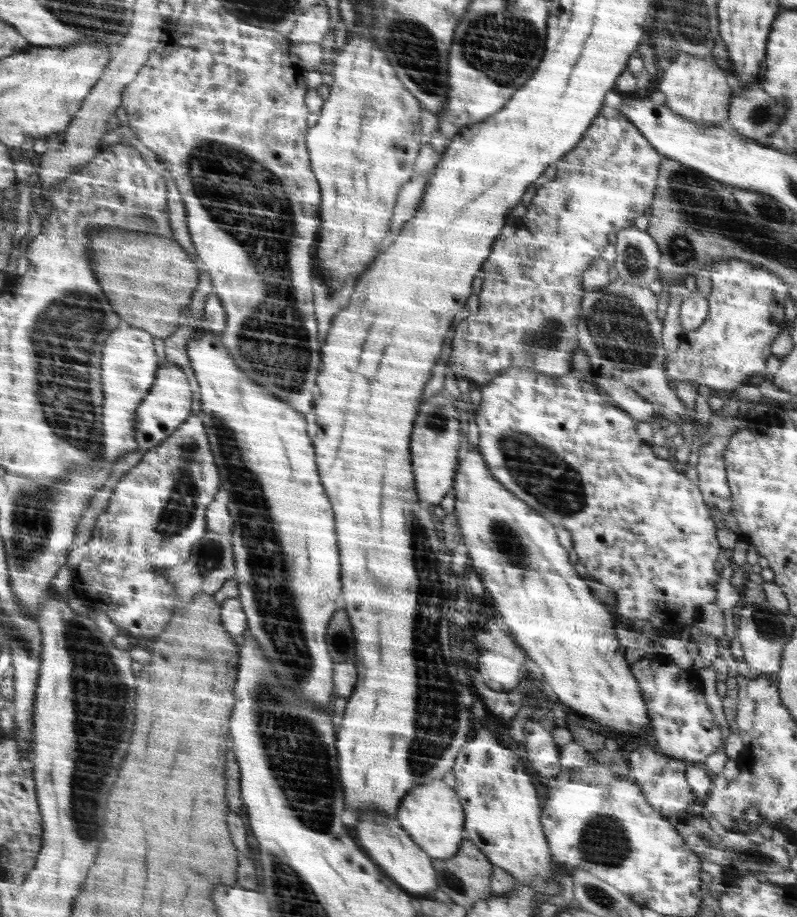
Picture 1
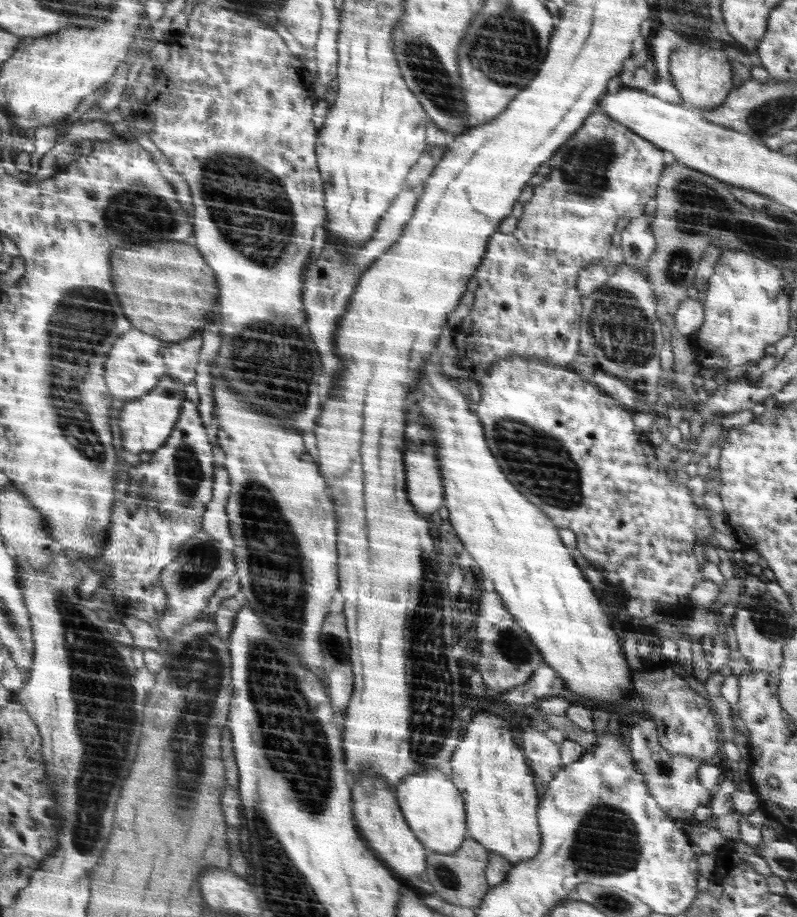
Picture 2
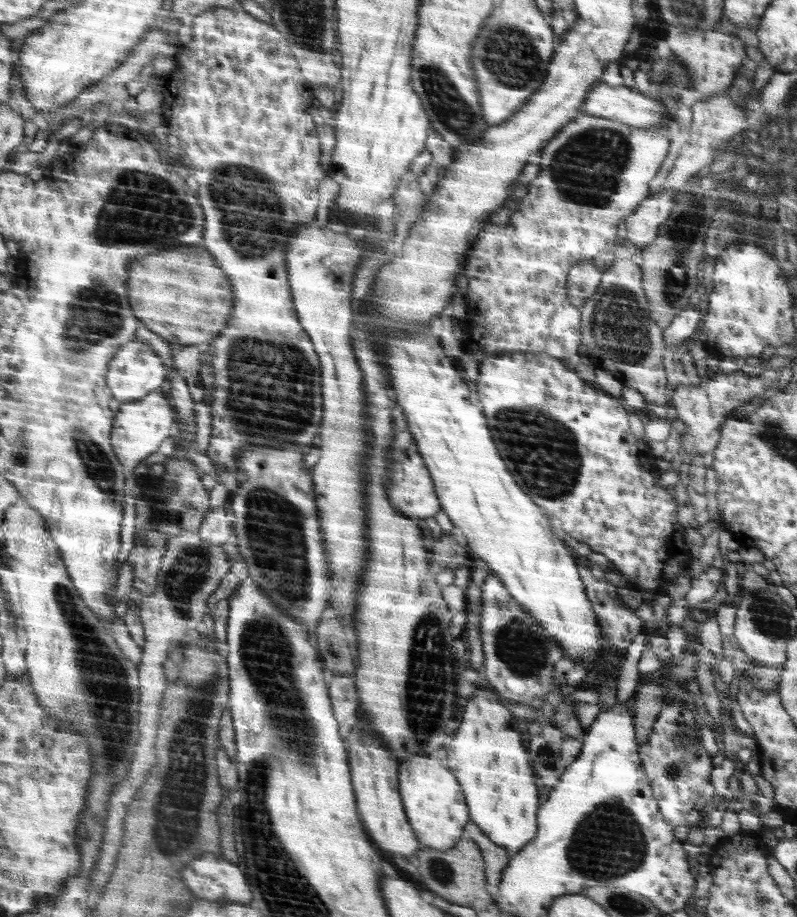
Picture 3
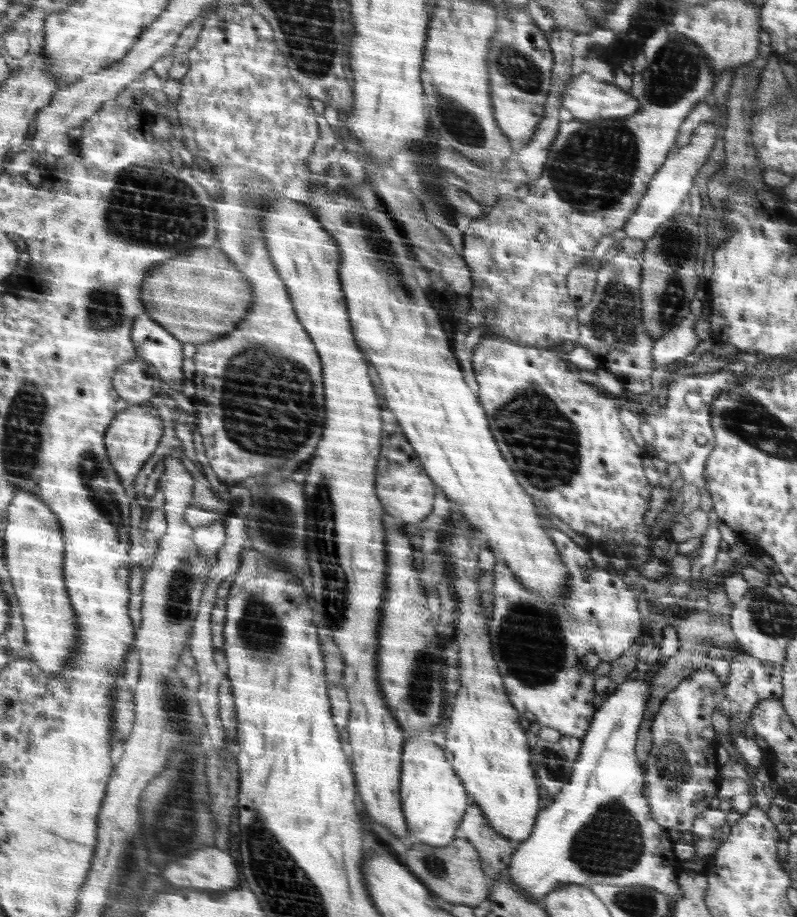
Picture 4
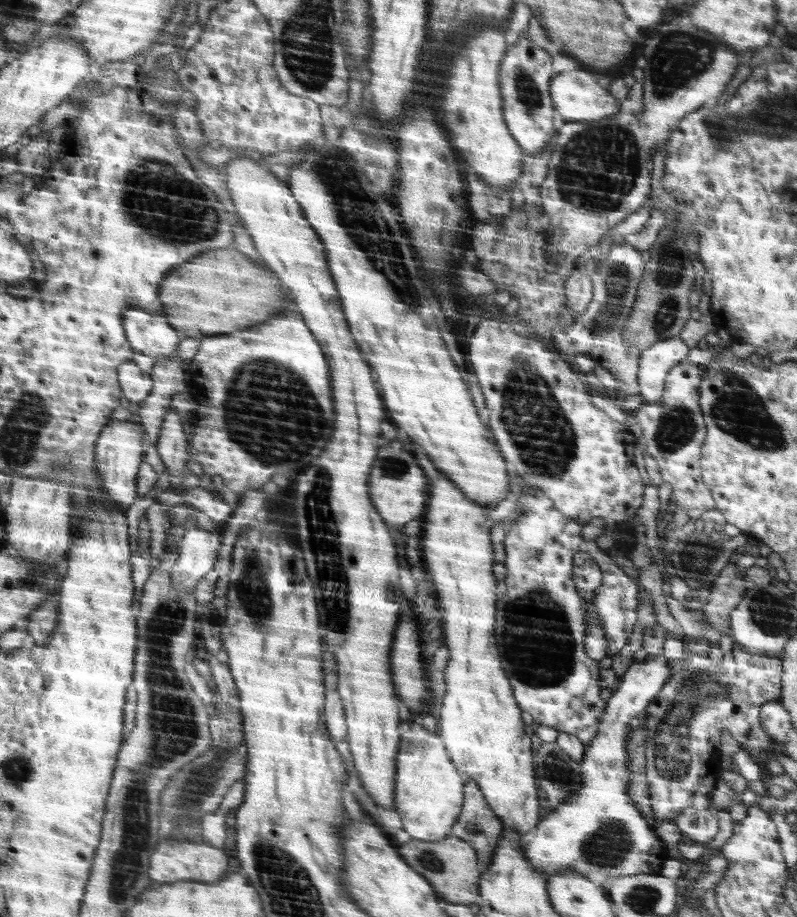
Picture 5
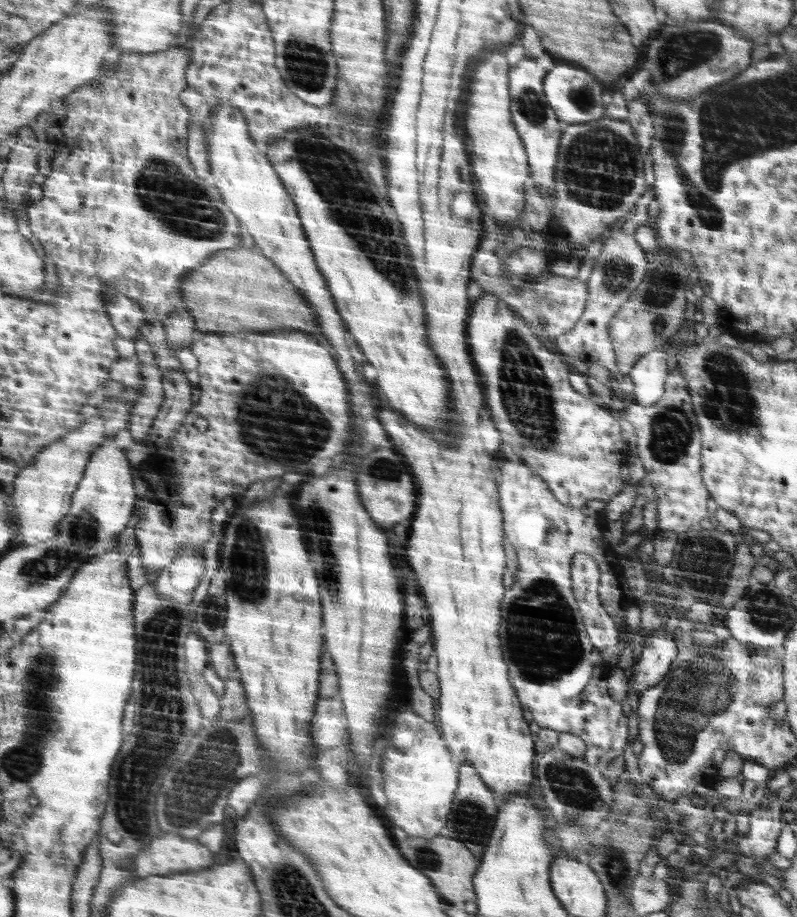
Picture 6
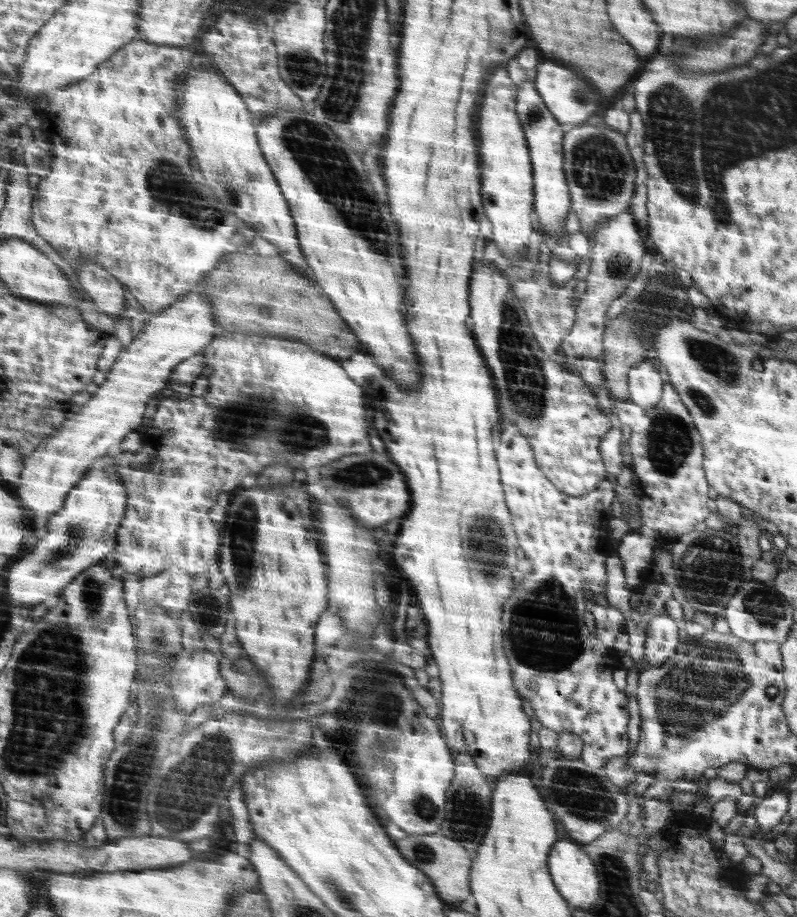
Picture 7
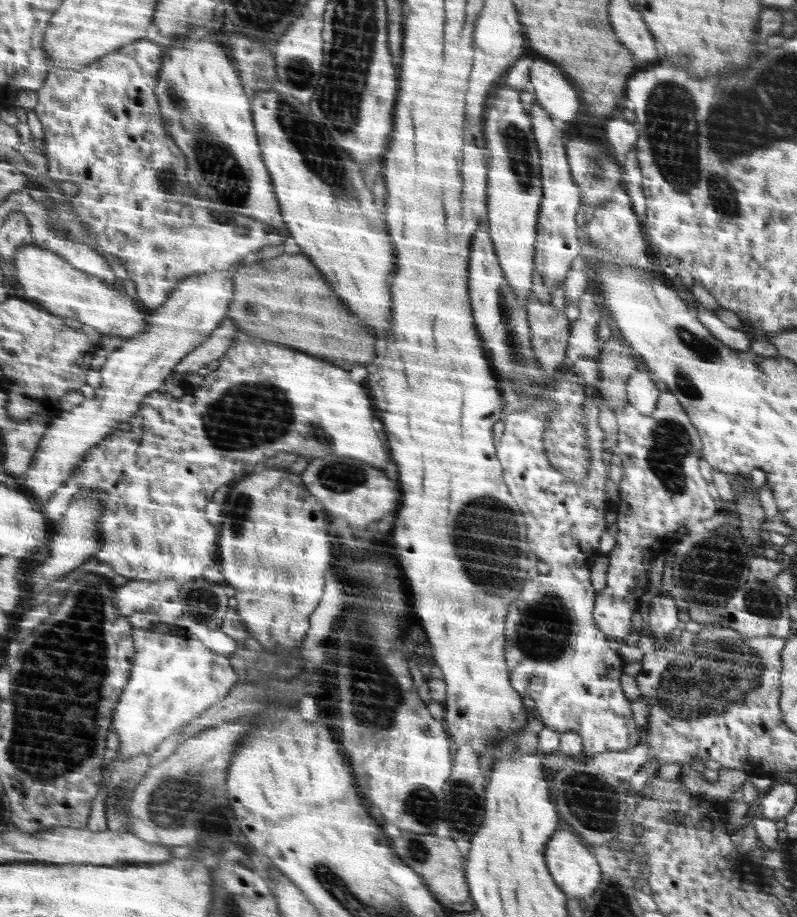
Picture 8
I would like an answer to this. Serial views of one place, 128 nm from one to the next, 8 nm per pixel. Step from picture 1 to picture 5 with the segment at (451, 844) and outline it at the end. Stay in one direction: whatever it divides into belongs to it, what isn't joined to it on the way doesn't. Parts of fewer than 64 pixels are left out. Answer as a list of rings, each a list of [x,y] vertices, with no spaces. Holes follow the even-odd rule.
[[[415,723],[402,735],[403,745],[397,753],[396,801],[394,809],[398,812],[404,830],[418,840],[438,842],[447,837],[448,831],[457,821],[462,806],[465,805],[467,781],[461,771],[453,765],[452,756],[445,746],[445,739],[437,730],[427,730]]]

